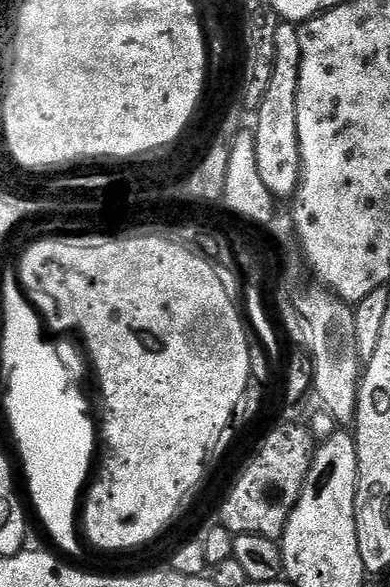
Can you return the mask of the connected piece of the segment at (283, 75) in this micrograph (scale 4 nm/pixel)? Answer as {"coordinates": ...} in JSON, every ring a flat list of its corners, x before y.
{"coordinates":[[282,23,274,35,274,75,270,75,270,84,262,103,254,111,254,150,258,163,258,174,266,185,266,190,276,198,295,198,300,188,302,175,302,151,298,147,298,79,302,67,302,39,295,24]]}

